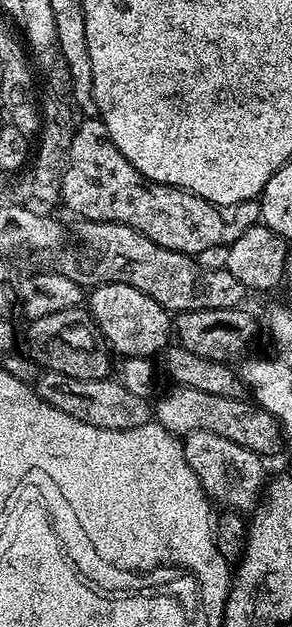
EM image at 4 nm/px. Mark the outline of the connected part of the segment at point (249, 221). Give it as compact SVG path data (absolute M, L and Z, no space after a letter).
M86 117L77 124L61 178L61 202L90 223L123 223L164 249L197 257L212 245L229 247L248 229L259 226L261 202L249 199L221 207L181 187L145 179L112 141L101 118Z

